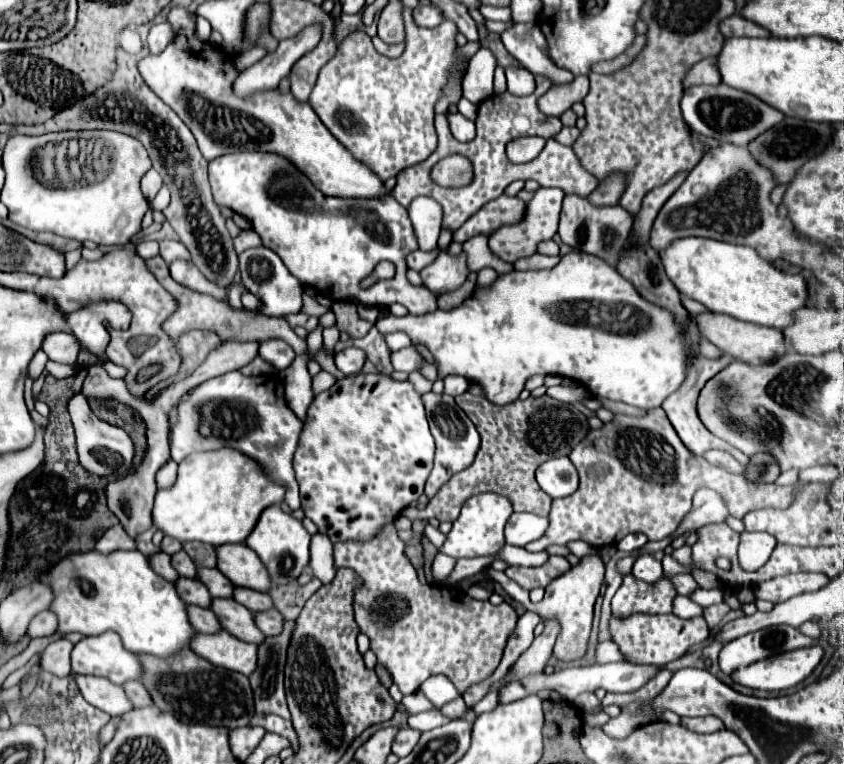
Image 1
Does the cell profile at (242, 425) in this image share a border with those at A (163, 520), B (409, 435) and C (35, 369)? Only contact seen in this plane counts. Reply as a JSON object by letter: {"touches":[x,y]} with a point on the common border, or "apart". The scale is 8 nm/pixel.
{"A":{"touches":[248,457]},"B":{"touches":[293,467]},"C":"apart"}

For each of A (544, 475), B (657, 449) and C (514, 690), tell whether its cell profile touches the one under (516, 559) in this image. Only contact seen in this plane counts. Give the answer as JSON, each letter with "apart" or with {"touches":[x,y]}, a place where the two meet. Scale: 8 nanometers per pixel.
{"A":"apart","B":{"touches":[533,551]},"C":"apart"}

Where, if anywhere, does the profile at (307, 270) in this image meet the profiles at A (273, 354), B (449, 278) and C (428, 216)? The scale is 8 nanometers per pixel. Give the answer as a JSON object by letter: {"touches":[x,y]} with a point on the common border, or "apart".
{"A":"apart","B":{"touches":[430,290]},"C":{"touches":[413,228]}}

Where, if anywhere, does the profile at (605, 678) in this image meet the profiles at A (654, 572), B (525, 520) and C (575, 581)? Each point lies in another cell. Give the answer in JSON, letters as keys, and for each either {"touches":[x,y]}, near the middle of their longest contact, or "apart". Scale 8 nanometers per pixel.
{"A":"apart","B":"apart","C":{"touches":[571,664]}}

